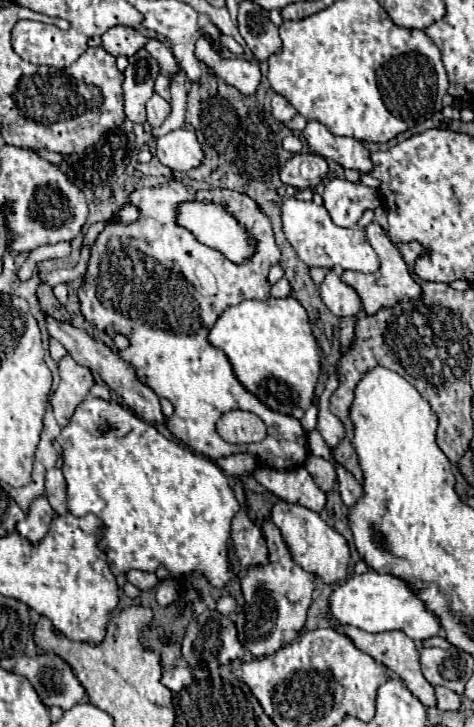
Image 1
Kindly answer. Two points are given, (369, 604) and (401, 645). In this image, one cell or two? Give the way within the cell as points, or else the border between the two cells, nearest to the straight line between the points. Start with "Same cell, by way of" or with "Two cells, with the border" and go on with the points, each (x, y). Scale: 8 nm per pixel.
Two cells, with the border (329, 616), (333, 616), (345, 625), (352, 625), (367, 633), (384, 633), (397, 630), (405, 633), (407, 637), (410, 637), (418, 644)

